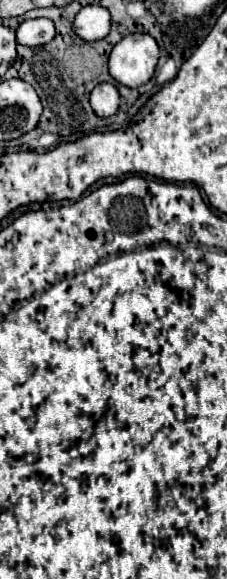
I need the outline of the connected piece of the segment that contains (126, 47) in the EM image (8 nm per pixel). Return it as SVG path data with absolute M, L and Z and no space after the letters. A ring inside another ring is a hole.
M148 33L126 35L110 53L108 69L110 75L126 85L140 87L144 85L156 69L158 63L158 43Z

